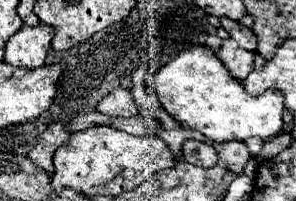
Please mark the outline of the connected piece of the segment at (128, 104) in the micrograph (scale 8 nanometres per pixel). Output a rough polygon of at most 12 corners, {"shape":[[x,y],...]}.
{"shape":[[114,89],[96,109],[106,115],[136,115],[130,89]]}

